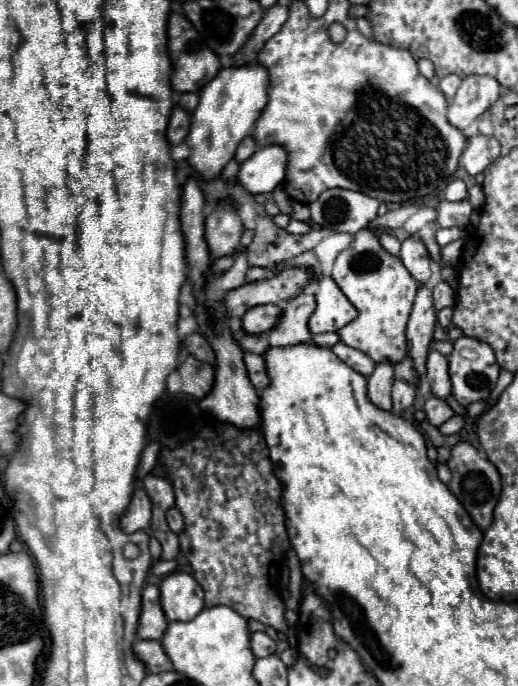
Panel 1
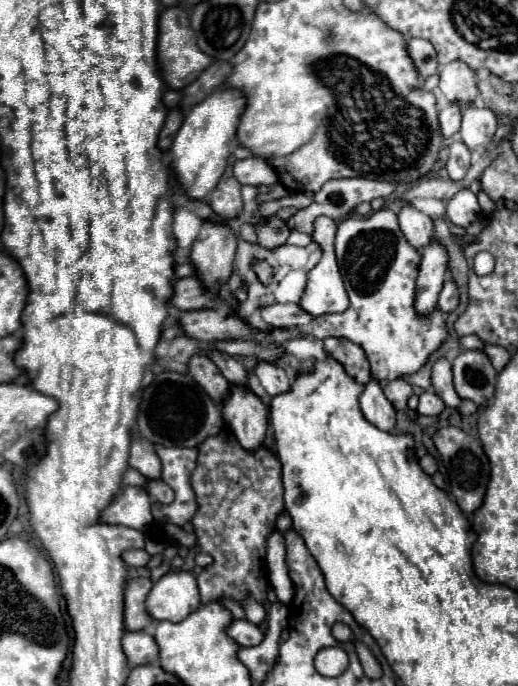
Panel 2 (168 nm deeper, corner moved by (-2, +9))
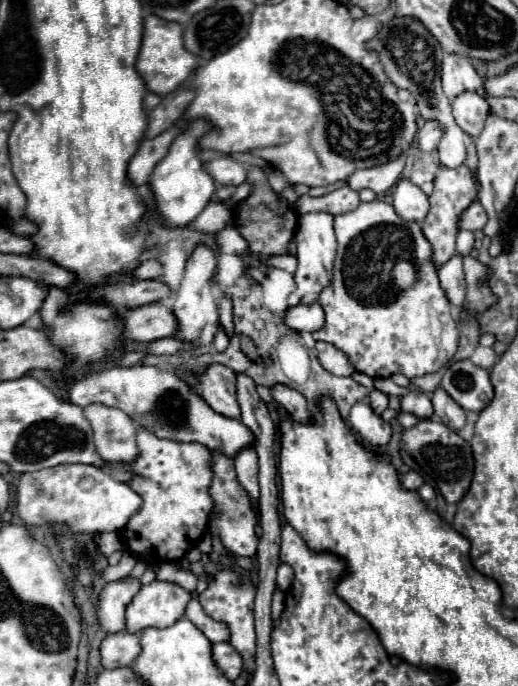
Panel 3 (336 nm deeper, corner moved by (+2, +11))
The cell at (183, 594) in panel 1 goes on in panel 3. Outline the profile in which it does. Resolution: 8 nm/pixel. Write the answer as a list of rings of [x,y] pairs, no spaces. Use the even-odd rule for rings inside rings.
[[[153,580],[151,584],[145,584],[127,606],[127,632],[175,624],[185,614],[189,600],[191,592],[173,582]]]

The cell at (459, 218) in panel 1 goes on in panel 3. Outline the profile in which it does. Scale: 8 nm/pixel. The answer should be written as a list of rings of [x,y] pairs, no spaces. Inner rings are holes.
[[[473,200],[473,204],[469,204],[469,208],[465,208],[465,212],[461,214],[461,220],[459,220],[459,228],[463,230],[481,230],[485,224],[487,224],[487,212],[485,208],[481,208],[479,200]]]

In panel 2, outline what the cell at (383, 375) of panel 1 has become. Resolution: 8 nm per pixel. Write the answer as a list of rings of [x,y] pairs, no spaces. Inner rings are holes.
[[[373,378],[369,384],[365,384],[365,390],[359,396],[359,408],[367,422],[377,426],[383,432],[391,432],[395,426],[395,410],[389,406],[389,400],[385,398],[381,384]]]

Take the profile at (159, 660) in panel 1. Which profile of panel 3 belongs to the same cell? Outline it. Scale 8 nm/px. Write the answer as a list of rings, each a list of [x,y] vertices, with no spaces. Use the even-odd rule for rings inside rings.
[[[131,632],[107,634],[107,638],[101,642],[101,664],[105,668],[131,666],[139,654],[141,654],[139,634],[131,634]]]

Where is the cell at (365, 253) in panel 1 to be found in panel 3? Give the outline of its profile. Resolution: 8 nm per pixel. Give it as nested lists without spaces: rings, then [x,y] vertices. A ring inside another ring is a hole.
[[[373,200],[361,202],[353,212],[335,216],[335,234],[337,258],[333,286],[323,290],[319,298],[325,310],[325,326],[313,332],[313,338],[343,350],[355,370],[371,378],[389,378],[395,372],[417,378],[443,368],[457,350],[459,326],[451,316],[451,304],[439,284],[431,262],[431,244],[425,240],[421,226],[401,220],[391,204]]]

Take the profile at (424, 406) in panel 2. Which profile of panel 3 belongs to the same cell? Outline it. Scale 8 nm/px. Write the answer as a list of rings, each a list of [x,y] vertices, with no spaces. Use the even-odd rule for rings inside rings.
[[[411,390],[407,396],[401,398],[401,410],[415,414],[419,418],[429,418],[433,414],[433,404],[425,392]]]

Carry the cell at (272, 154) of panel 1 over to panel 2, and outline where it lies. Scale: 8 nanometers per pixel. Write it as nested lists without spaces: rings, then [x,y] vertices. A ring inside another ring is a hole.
[[[257,156],[247,160],[237,160],[233,166],[233,176],[237,178],[239,184],[253,184],[253,186],[259,186],[259,184],[273,186],[277,182],[277,174],[269,166],[269,162]]]

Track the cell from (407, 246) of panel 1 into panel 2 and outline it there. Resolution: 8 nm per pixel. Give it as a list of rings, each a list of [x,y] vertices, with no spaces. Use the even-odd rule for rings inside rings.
[[[405,204],[399,210],[399,224],[405,238],[415,248],[423,248],[433,238],[433,220],[413,204]]]

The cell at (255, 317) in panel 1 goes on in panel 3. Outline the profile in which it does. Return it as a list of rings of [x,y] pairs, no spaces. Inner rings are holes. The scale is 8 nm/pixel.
[[[317,302],[311,304],[311,306],[299,304],[299,306],[285,310],[283,322],[289,330],[295,330],[295,332],[301,332],[301,330],[315,332],[325,324],[325,314],[323,314],[323,308]]]

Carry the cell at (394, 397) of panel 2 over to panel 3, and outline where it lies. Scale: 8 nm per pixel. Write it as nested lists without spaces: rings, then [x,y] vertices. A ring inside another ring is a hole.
[[[375,388],[375,390],[371,390],[371,394],[369,394],[369,404],[373,406],[373,410],[375,410],[377,414],[383,414],[383,410],[389,406],[389,396]]]

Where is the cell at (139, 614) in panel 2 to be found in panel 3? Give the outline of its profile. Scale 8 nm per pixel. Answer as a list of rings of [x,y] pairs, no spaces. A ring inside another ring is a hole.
[[[123,578],[117,582],[109,582],[97,602],[97,616],[101,628],[105,632],[123,632],[125,630],[125,608],[139,592],[141,582],[137,578]]]

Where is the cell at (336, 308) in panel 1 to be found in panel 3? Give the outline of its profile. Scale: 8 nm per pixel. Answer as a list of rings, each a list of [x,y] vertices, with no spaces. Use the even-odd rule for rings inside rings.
[[[311,212],[311,214],[301,214],[295,230],[295,240],[297,240],[297,260],[299,266],[295,270],[295,282],[297,288],[289,296],[289,306],[297,304],[315,304],[325,288],[329,288],[333,280],[333,256],[337,250],[337,238],[333,232],[333,216],[325,212]]]

